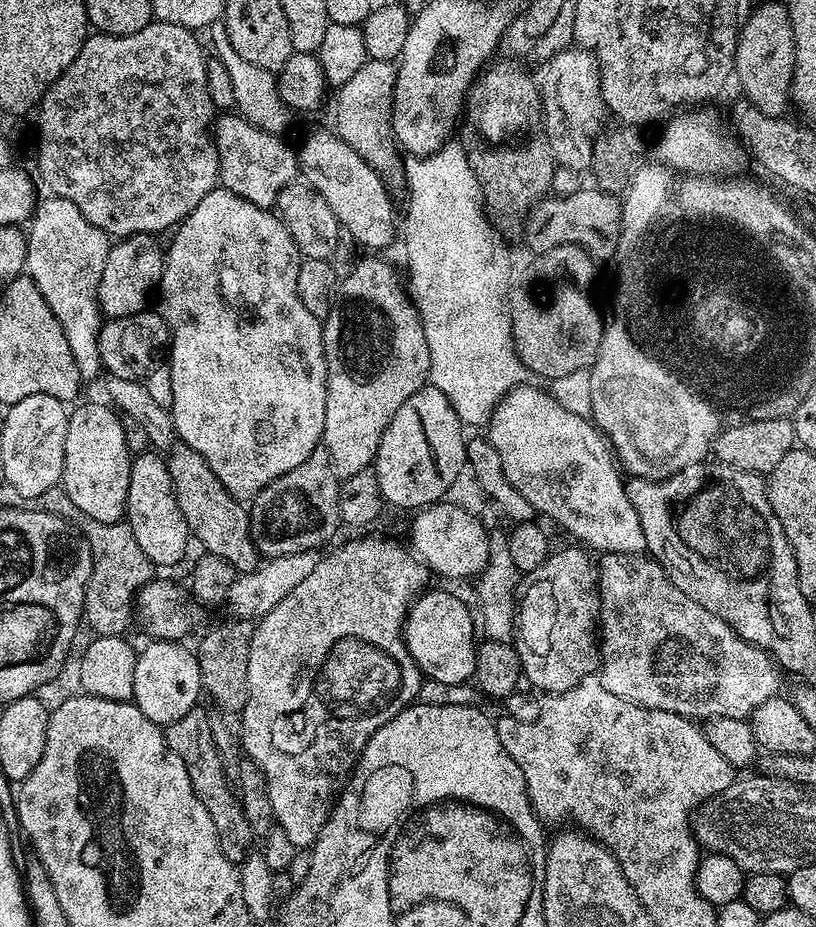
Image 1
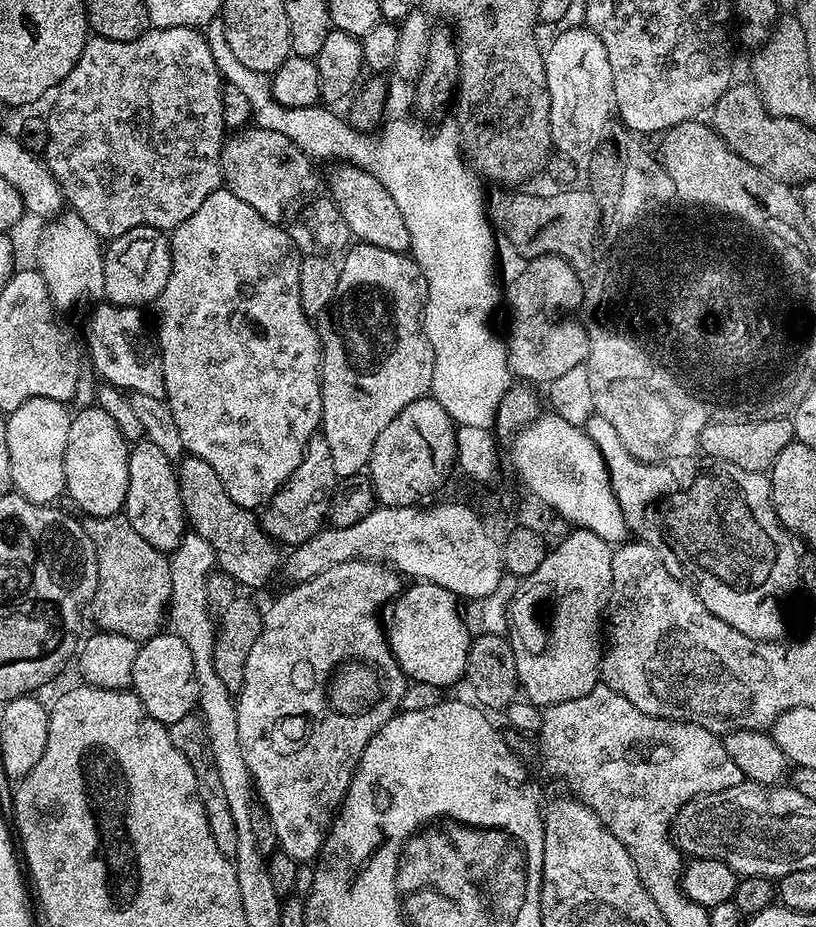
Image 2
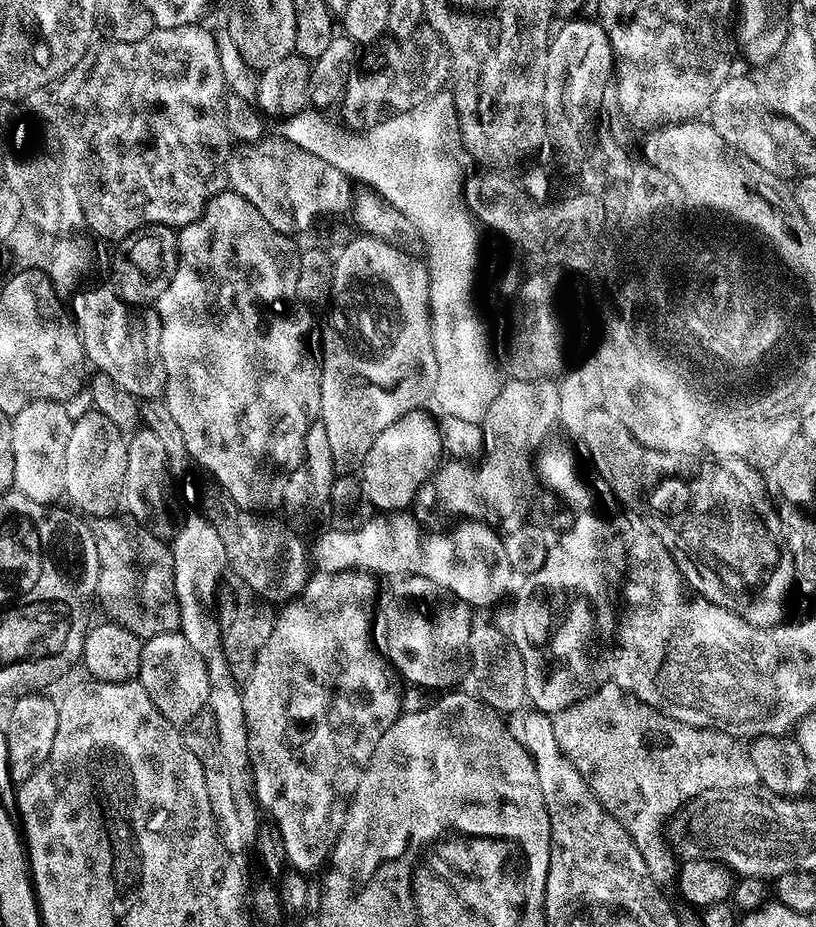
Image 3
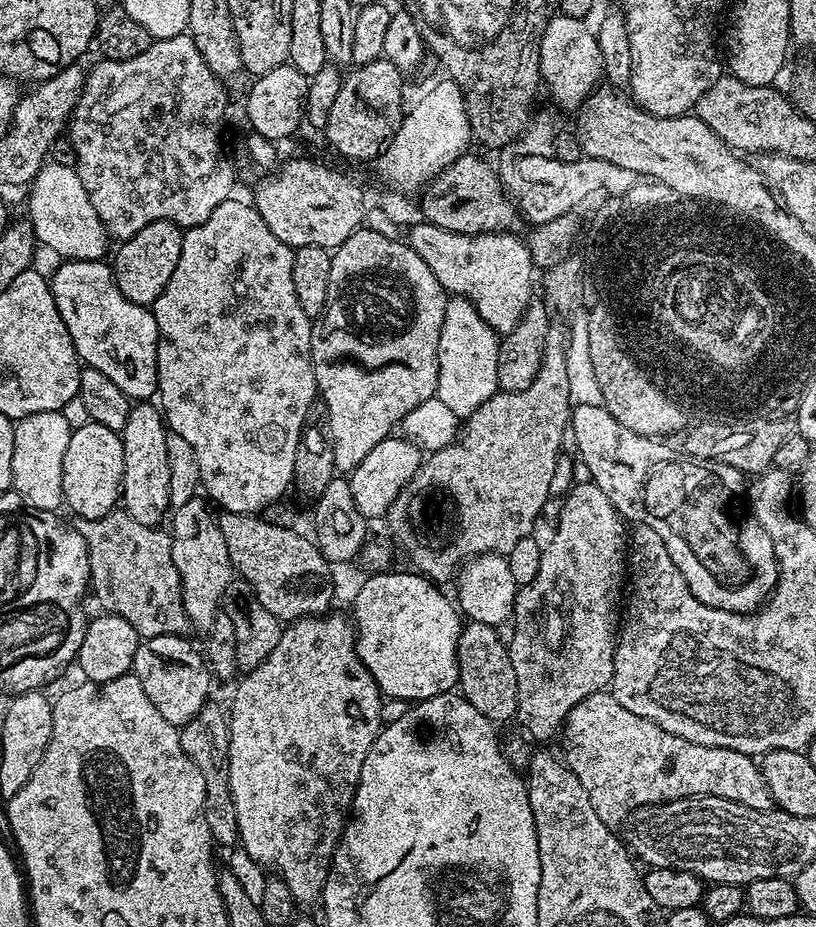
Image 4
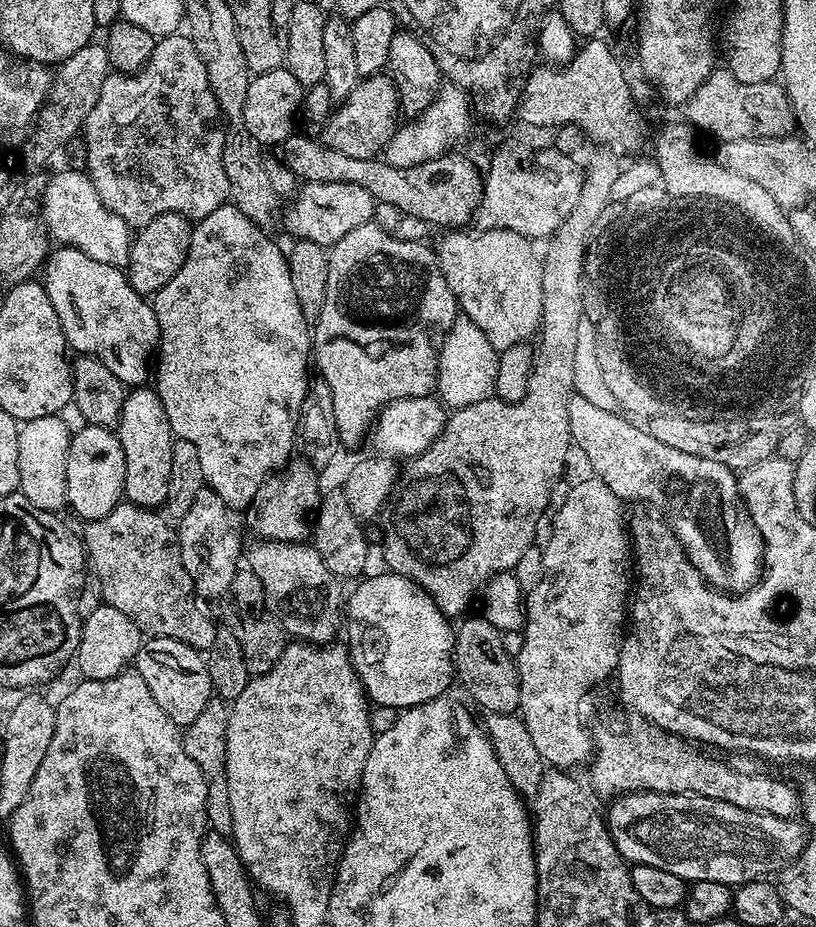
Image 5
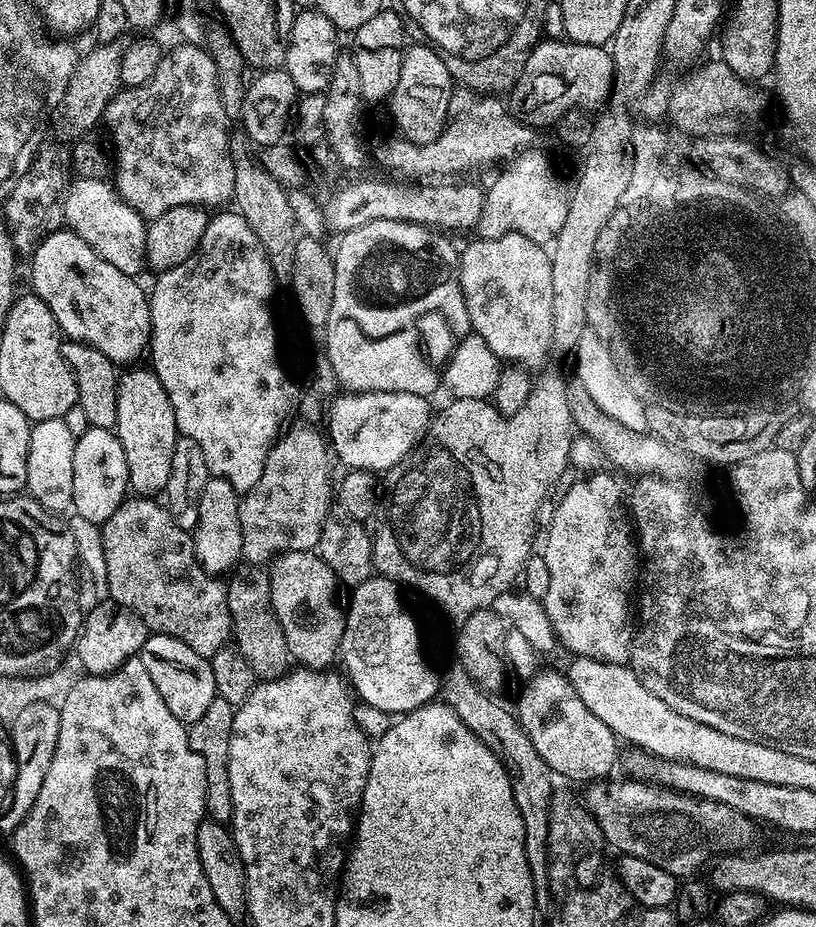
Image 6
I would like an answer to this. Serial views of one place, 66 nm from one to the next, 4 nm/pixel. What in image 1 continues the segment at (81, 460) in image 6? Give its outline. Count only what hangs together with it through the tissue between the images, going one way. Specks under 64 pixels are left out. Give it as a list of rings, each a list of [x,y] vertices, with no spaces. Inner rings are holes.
[[[84,402],[81,408],[71,409],[62,486],[82,514],[107,524],[118,524],[125,519],[133,459],[126,446],[124,421],[107,403]]]

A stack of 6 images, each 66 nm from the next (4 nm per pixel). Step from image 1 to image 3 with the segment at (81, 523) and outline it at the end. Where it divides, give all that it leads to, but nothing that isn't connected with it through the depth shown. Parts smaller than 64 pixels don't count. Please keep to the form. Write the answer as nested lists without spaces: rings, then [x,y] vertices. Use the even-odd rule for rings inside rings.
[[[119,515],[101,516],[91,521],[90,527],[94,534],[94,542],[98,546],[100,559],[100,577],[94,596],[104,607],[109,621],[120,624],[130,634],[146,641],[158,634],[170,634],[180,630],[180,607],[174,590],[174,558],[172,549],[161,537],[143,528],[131,518],[119,520]]]

